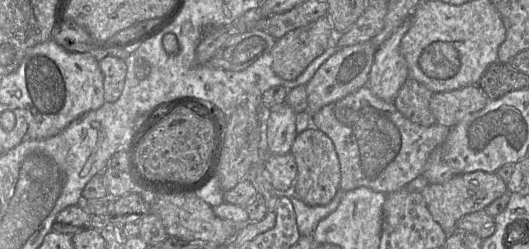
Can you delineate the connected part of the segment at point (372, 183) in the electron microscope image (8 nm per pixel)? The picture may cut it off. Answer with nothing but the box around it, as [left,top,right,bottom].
[311,85,450,195]

